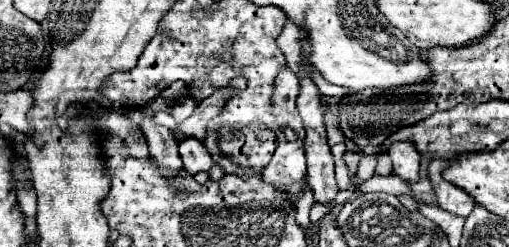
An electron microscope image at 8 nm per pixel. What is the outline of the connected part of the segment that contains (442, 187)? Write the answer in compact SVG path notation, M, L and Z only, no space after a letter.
M457 155L451 157L451 159L447 159L447 161L441 161L441 159L429 161L429 165L427 165L427 177L429 177L429 181L431 181L433 189L435 189L437 207L443 209L443 211L449 211L449 213L453 213L453 215L467 217L467 215L473 211L473 207L475 207L473 197L469 197L463 189L459 189L459 187L455 187L455 185L449 185L449 183L441 177L441 171L445 169L445 165L453 163L455 159L457 159Z

